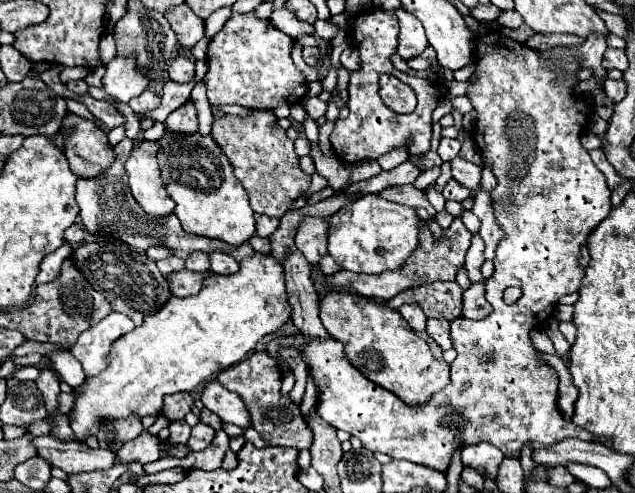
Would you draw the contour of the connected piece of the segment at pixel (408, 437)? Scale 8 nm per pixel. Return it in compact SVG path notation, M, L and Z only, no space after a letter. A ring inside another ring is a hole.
M491 30L477 38L475 48L475 72L469 78L471 86L467 90L467 98L477 112L473 140L481 150L483 164L489 166L497 178L497 186L489 194L493 200L497 224L501 224L505 236L495 250L495 274L485 282L485 298L493 306L493 312L479 322L463 318L451 322L451 340L453 348L457 350L457 358L451 362L449 384L437 392L437 396L431 396L425 404L407 406L389 390L373 384L357 368L353 368L343 354L341 342L335 338L309 340L303 336L287 336L273 340L267 348L267 352L283 368L283 374L287 374L289 368L279 356L279 344L293 344L299 348L303 360L309 366L309 374L321 388L317 412L325 422L337 430L345 430L351 436L357 436L363 446L373 452L383 452L391 458L405 458L411 462L423 460L423 464L435 470L447 470L457 450L461 450L465 444L479 444L481 440L495 444L505 456L517 458L521 458L521 448L525 444L531 444L531 450L537 450L553 446L563 438L593 442L589 432L561 418L555 404L559 384L557 372L537 356L529 336L531 330L539 328L553 314L561 296L579 290L585 276L585 268L579 264L581 246L587 242L593 228L597 228L597 224L611 212L611 190L605 184L605 176L601 176L587 150L581 146L581 132L587 128L593 112L589 102L573 92L581 82L577 78L577 72L581 70L581 66L577 66L577 52L569 52L567 46L539 52L505 36L501 30ZM509 286L523 288L523 296L511 306L503 302L503 290Z

